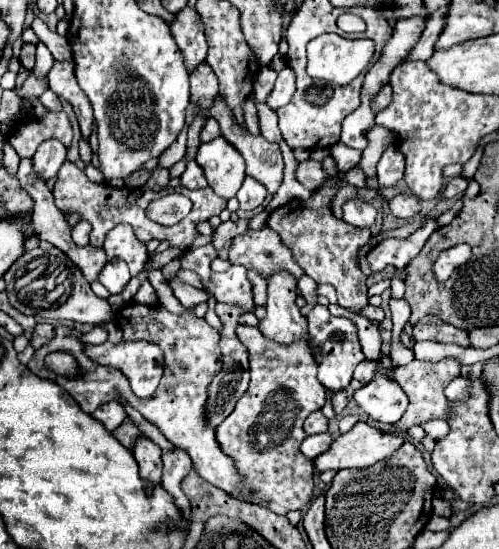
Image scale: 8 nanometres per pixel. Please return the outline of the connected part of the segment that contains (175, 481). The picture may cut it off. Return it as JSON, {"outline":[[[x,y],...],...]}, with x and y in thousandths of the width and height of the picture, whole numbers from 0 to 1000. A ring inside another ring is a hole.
{"outline":[[[351,818],[343,825],[327,825],[327,891],[347,905],[355,927],[363,927],[363,942],[383,949],[383,916],[363,891],[363,876],[379,865],[383,840],[375,825]]]}

